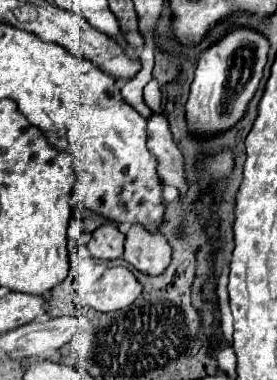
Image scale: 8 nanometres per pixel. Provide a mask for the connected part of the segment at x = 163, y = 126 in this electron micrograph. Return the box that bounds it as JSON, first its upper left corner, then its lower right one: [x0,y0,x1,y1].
[147,115,187,195]

